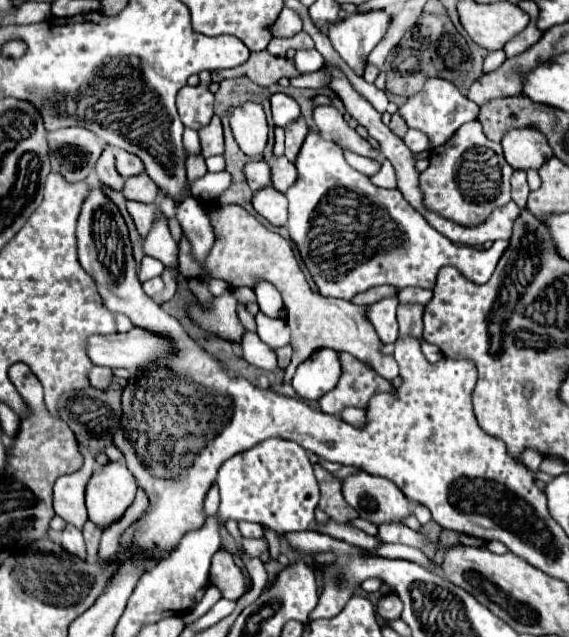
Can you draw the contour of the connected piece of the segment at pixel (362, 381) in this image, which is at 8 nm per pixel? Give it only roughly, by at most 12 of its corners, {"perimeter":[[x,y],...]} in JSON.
{"perimeter":[[338,353],[338,385],[318,399],[320,411],[366,409],[390,383],[349,353]]}

